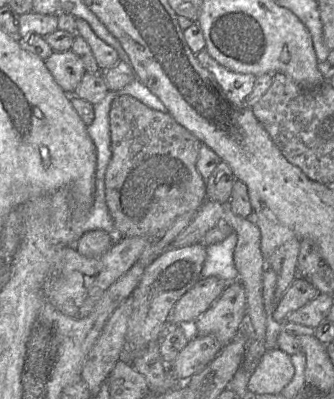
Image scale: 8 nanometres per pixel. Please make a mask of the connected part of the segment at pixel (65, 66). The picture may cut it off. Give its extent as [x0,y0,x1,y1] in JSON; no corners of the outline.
[45,50,86,95]

